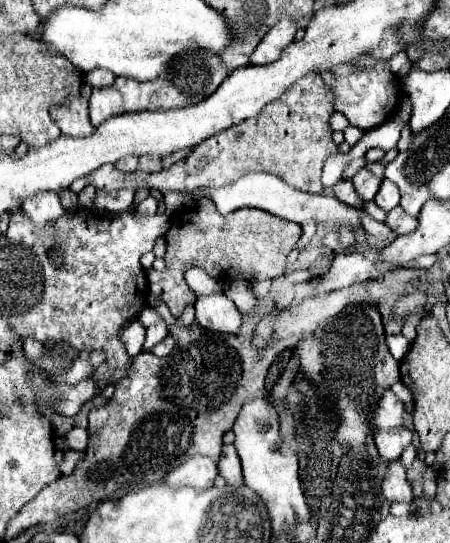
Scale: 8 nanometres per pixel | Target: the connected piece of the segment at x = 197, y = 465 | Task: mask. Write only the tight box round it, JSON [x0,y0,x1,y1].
[164,456,218,490]

